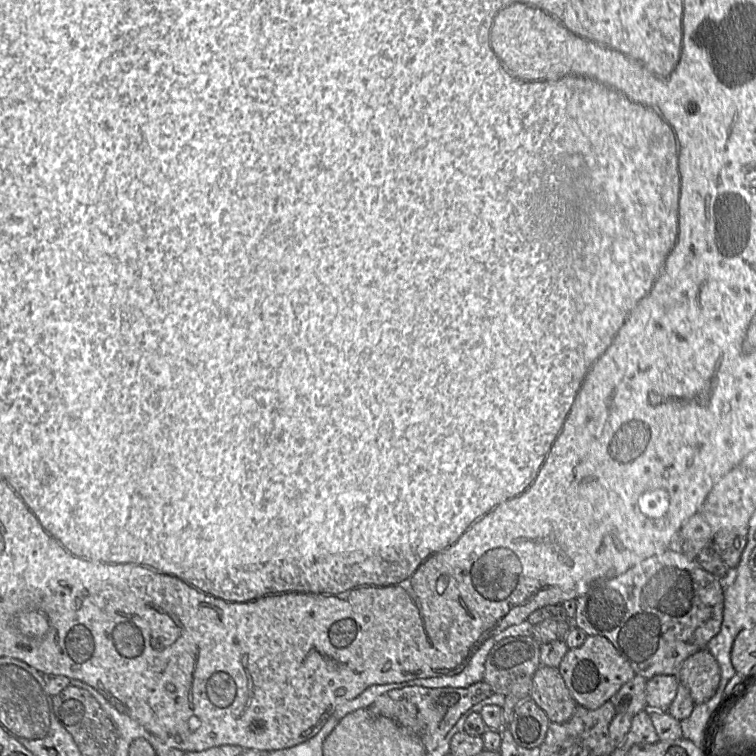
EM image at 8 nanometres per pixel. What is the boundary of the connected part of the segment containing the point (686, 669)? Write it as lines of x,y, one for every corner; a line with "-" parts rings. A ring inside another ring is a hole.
708,649
700,650
682,664
678,680
687,687
695,703
699,705
711,699
721,679
718,662

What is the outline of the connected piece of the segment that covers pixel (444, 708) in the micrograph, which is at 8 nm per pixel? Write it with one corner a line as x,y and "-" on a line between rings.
484,680
462,688
408,686
387,691
369,708
372,708
375,714
387,717
409,729
420,738
426,752
431,752
445,739
464,713
492,694
491,686

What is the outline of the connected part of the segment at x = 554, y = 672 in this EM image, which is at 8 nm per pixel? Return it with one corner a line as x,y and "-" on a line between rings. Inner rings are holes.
541,665
534,674
530,697
552,723
567,722
578,706
558,668
549,666

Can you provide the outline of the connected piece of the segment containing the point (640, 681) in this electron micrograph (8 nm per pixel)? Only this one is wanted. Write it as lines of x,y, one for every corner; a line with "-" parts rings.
635,675
619,689
611,698
616,713
629,714
633,717
646,709
646,682
644,677

